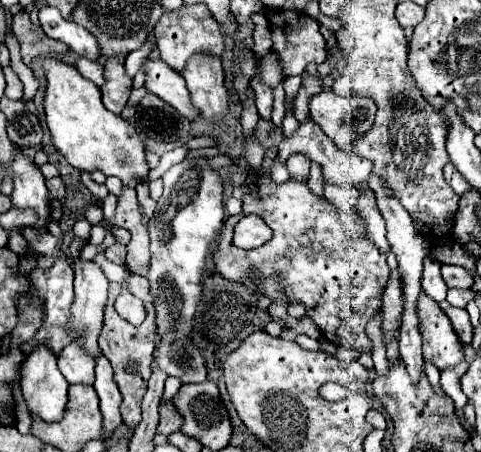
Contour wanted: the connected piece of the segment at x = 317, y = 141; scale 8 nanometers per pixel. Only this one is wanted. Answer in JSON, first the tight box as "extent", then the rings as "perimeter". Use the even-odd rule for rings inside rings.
{"extent":[278,117,372,183],"perimeter":[[[306,117],[298,129],[292,135],[284,135],[280,145],[278,145],[278,157],[282,159],[282,163],[286,163],[286,159],[292,153],[304,153],[308,159],[318,161],[322,165],[322,173],[324,179],[330,183],[348,183],[348,179],[352,179],[354,183],[364,183],[368,179],[368,175],[372,173],[372,165],[370,161],[366,161],[366,157],[358,157],[356,153],[342,153],[328,137],[326,133],[322,133],[320,125],[314,125],[314,121],[310,121],[310,117]]]}

